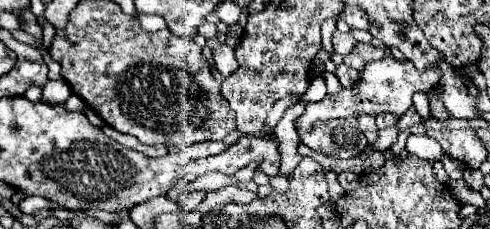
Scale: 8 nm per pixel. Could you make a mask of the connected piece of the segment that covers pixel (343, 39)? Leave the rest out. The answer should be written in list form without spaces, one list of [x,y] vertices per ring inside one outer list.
[[[335,31],[333,37],[331,37],[331,43],[333,43],[335,53],[339,53],[339,55],[347,55],[355,47],[355,39],[353,39],[351,33],[339,33],[339,31]]]

